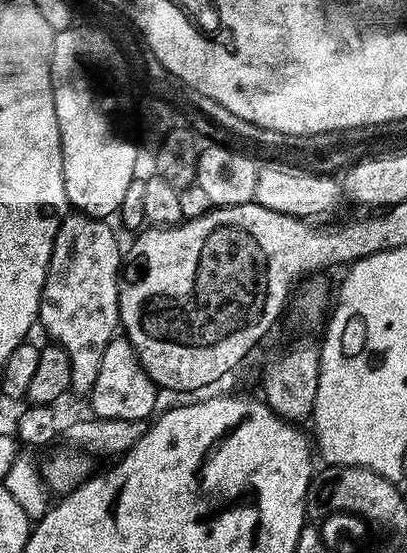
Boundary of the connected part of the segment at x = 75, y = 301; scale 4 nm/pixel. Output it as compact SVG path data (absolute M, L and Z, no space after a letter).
M69 213L60 222L48 262L40 298L39 326L51 342L70 357L70 381L75 394L87 396L98 381L102 353L120 327L118 289L122 270L122 247L112 232L111 222L89 215Z

